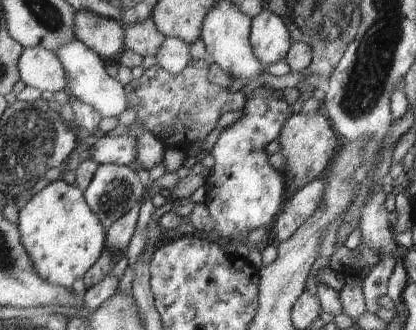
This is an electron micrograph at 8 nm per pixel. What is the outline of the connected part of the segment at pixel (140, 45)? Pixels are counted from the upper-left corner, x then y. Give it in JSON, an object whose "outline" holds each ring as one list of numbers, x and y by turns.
{"outline":[[153,17,146,18,138,23,123,24,124,48,135,52,139,56,155,56,165,40,157,30]]}

